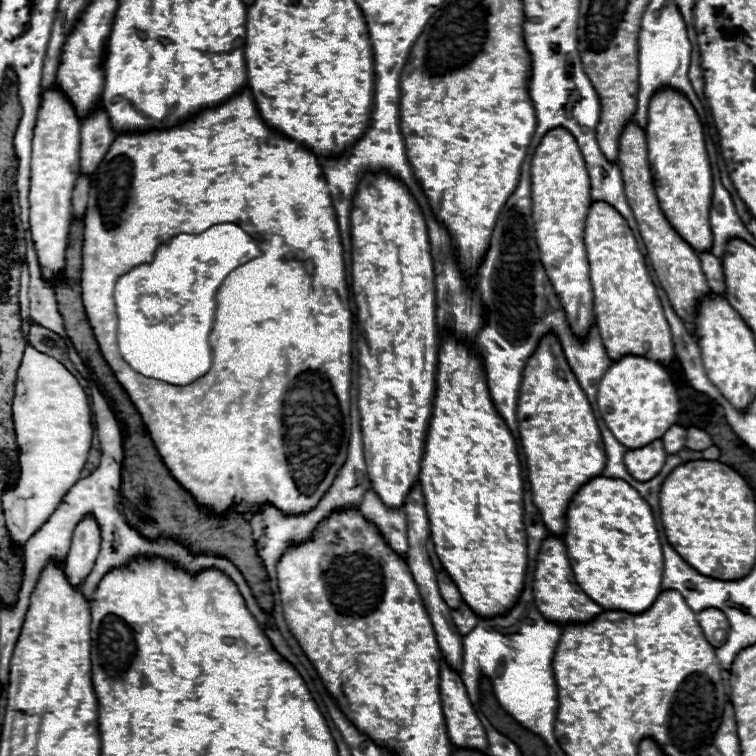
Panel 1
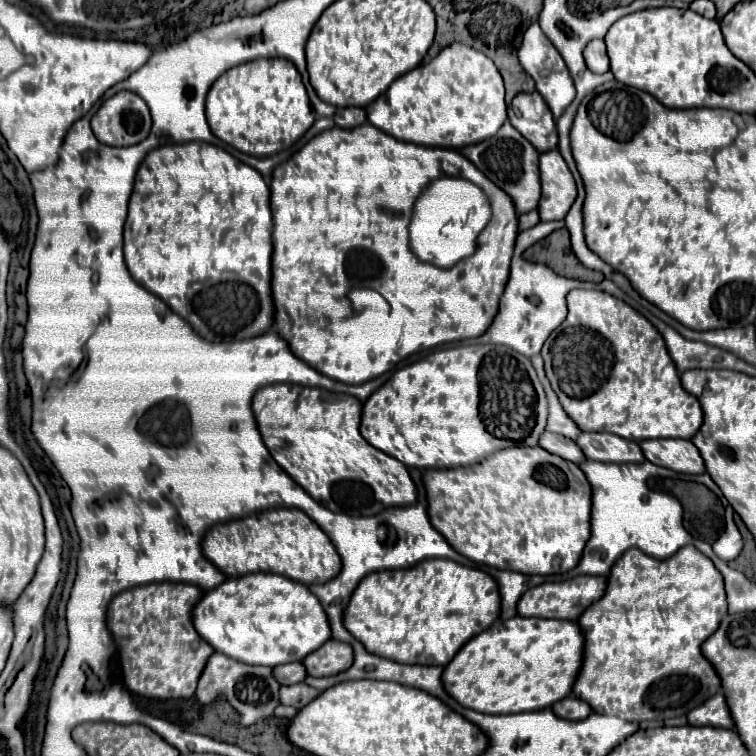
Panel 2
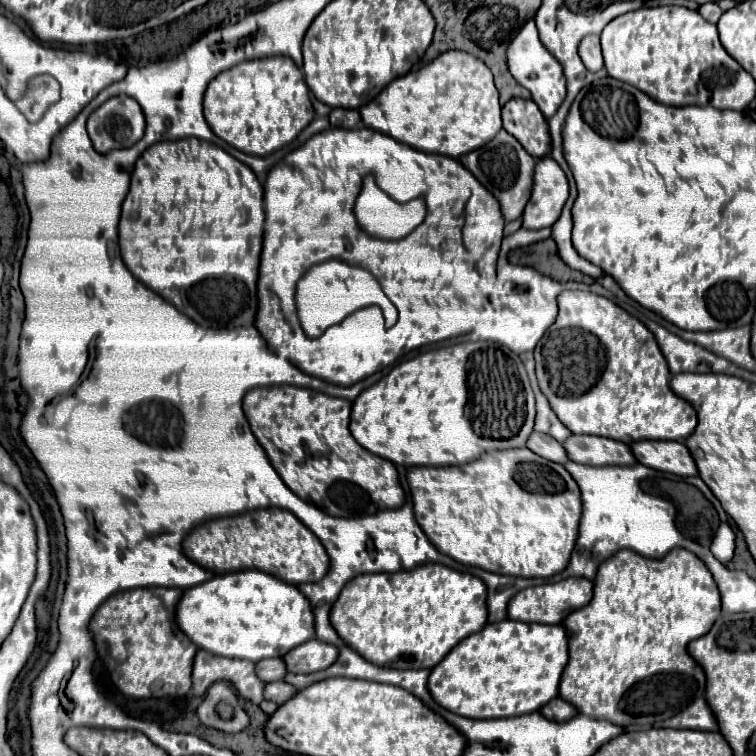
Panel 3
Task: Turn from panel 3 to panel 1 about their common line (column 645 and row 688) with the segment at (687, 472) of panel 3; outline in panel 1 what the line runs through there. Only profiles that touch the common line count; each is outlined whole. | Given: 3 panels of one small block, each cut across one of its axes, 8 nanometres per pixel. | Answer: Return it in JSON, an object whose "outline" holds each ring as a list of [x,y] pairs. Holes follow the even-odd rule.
{"outline":[[[444,660],[440,664],[440,696],[450,742],[456,748],[486,752],[488,740],[484,726],[472,708],[472,702],[460,676],[450,670]]]}

